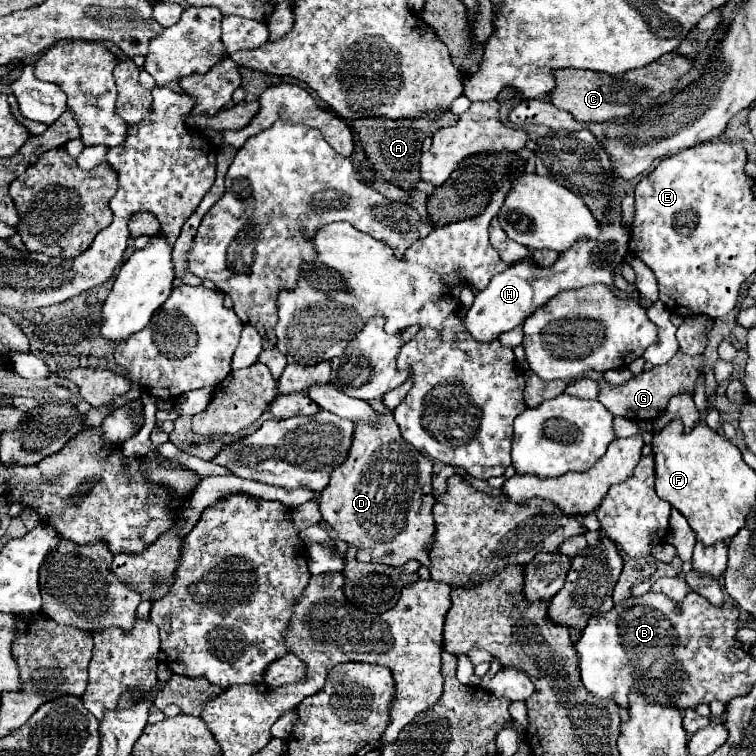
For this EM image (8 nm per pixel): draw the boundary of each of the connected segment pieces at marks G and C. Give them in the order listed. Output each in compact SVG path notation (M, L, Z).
M677 352L673 360L669 360L663 366L653 366L651 370L645 370L639 376L633 376L627 384L623 386L609 386L603 376L597 376L595 372L589 374L589 378L599 380L601 384L601 394L599 402L613 414L613 416L623 416L629 418L637 424L649 424L657 420L661 414L665 414L667 402L677 396L677 394L693 394L697 380L705 374L705 356L687 356L685 352Z
M671 52L645 68L627 72L625 76L609 76L605 72L595 72L595 70L565 68L555 72L557 86L551 92L549 102L561 110L571 112L577 122L609 122L613 118L625 118L635 112L649 110L653 100L669 92L693 66L695 62L691 58Z

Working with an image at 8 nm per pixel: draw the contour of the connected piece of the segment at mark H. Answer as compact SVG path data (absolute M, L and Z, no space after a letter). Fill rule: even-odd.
M613 212L605 216L601 220L601 226L603 230L597 240L579 240L577 244L573 244L573 248L569 248L569 252L559 254L557 264L553 264L553 268L541 268L541 266L531 266L529 262L517 262L505 272L493 276L489 286L475 294L475 302L467 310L463 318L465 332L477 342L497 340L501 332L523 324L523 320L529 314L533 314L541 304L549 302L553 294L569 288L581 288L595 282L605 282L619 294L619 290L613 286L611 274L615 268L619 268L619 262L623 262L623 258L627 256L629 236L621 226L621 214Z

